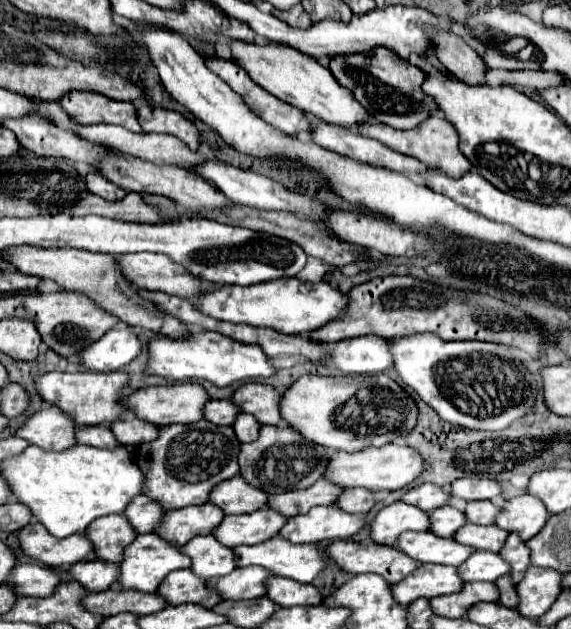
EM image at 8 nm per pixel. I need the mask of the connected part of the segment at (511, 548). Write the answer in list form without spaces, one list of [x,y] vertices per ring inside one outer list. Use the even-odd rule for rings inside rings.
[[[513,532],[509,536],[509,540],[505,542],[505,548],[501,550],[501,556],[505,556],[505,560],[509,560],[511,564],[511,578],[515,584],[519,584],[527,572],[527,568],[531,566],[531,550],[527,548],[527,544],[519,538],[517,532]]]

